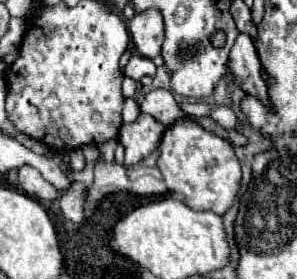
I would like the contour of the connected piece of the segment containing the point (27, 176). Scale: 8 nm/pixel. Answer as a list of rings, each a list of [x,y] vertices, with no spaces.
[[[21,166],[17,172],[17,180],[19,180],[19,186],[23,188],[25,194],[29,194],[41,202],[51,202],[59,196],[59,192],[53,188],[53,184],[49,184],[41,176],[41,172],[33,166]]]

